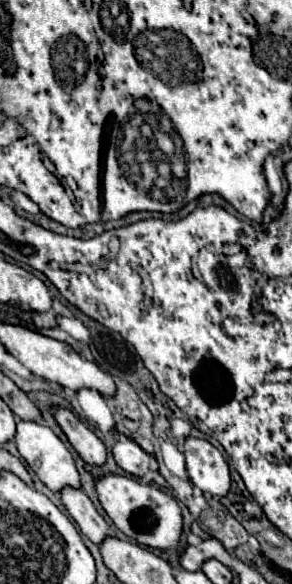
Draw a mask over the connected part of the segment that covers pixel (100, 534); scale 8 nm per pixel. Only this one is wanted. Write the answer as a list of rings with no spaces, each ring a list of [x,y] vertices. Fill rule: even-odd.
[[[64,486],[60,490],[60,500],[66,506],[66,510],[70,512],[70,516],[76,520],[82,534],[88,536],[94,544],[100,544],[110,534],[108,524],[96,512],[94,504],[90,502],[90,498],[80,488]]]

